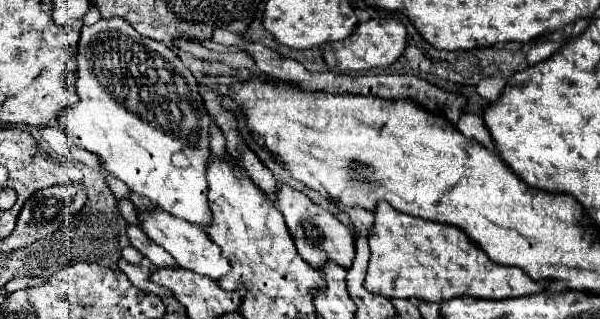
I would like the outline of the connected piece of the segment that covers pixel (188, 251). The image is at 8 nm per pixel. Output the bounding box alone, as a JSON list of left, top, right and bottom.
[137,210,231,280]

